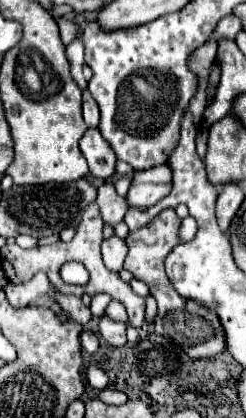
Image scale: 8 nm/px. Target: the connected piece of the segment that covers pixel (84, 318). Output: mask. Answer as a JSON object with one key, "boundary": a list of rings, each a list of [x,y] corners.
{"boundary":[[[65,295],[65,297],[59,297],[59,299],[55,299],[55,303],[61,307],[61,309],[65,309],[65,311],[69,311],[69,315],[77,321],[77,323],[81,323],[81,325],[85,325],[89,319],[91,319],[91,311],[89,311],[89,307],[81,301],[81,297],[69,297],[69,295]]]}

